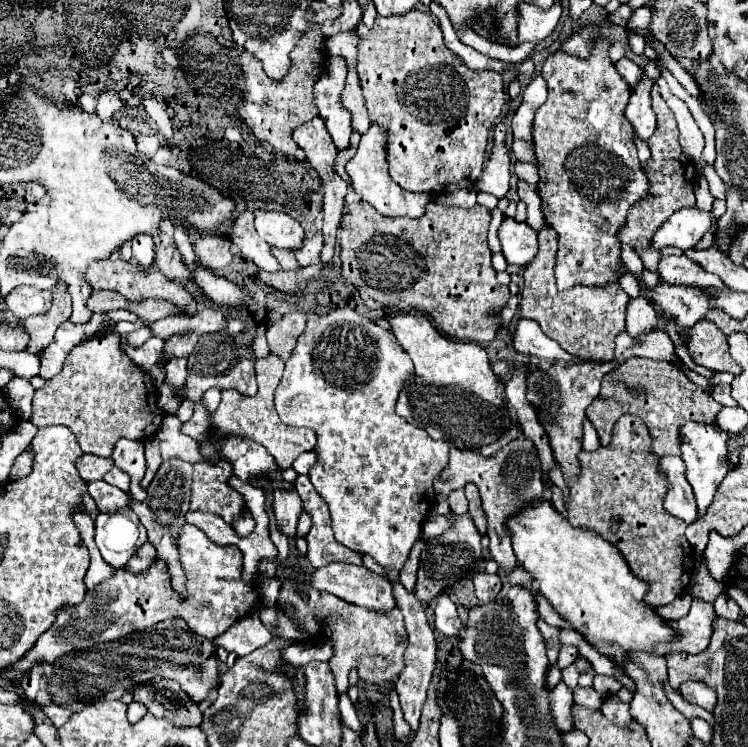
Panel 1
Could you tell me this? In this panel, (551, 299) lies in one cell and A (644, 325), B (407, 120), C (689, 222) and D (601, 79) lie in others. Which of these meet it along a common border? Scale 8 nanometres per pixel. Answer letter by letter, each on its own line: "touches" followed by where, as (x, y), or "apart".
A: touches (626, 314)
B: apart
C: apart
D: touches (555, 265)

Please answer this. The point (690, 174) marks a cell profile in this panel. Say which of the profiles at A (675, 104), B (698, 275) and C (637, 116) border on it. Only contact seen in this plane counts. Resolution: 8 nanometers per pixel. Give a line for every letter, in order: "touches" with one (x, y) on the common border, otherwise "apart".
A: touches (676, 123)
B: touches (657, 264)
C: touches (652, 111)

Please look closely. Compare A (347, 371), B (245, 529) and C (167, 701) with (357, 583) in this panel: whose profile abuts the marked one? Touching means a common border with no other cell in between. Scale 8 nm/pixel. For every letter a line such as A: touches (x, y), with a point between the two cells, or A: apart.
A: touches (392, 589)
B: apart
C: apart

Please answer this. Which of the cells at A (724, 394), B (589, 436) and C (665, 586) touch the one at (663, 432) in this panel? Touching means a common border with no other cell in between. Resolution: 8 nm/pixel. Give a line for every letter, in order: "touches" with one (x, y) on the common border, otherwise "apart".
A: touches (715, 399)
B: touches (595, 430)
C: touches (646, 427)

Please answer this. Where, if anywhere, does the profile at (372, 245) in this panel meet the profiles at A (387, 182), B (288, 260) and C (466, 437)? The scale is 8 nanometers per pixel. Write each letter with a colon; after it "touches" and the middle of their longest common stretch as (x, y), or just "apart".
A: touches (396, 216)
B: apart
C: touches (436, 326)

